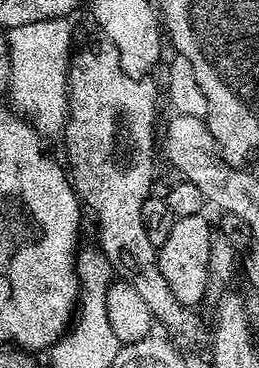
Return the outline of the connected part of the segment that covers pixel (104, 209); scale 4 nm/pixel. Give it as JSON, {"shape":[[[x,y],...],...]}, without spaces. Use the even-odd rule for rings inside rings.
{"shape":[[[105,37],[99,40],[99,43],[90,43],[87,47],[80,48],[75,53],[74,60],[69,60],[68,63],[66,90],[70,96],[70,114],[66,121],[64,140],[66,139],[65,162],[68,164],[70,184],[85,210],[89,214],[91,211],[98,222],[96,243],[110,262],[113,274],[140,293],[141,300],[148,305],[153,318],[159,324],[162,322],[183,348],[205,348],[211,342],[207,322],[202,321],[194,307],[176,301],[172,289],[168,289],[168,281],[164,281],[164,273],[160,273],[158,268],[158,248],[152,245],[152,241],[148,241],[148,233],[144,233],[142,224],[144,201],[151,198],[150,186],[154,183],[154,118],[158,115],[159,88],[158,91],[154,88],[150,77],[139,77],[123,71],[122,58],[116,45],[112,45]]]}

